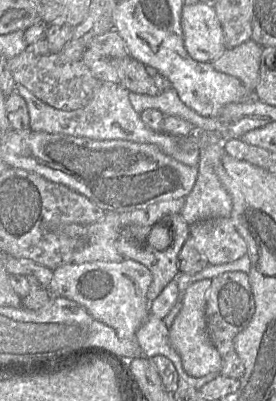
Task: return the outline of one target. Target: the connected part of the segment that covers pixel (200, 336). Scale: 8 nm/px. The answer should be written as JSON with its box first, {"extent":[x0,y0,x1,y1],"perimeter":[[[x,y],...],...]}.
{"extent":[169,279,221,377],"perimeter":[[[203,279],[193,283],[186,290],[182,309],[169,328],[169,339],[181,356],[185,371],[192,377],[203,377],[209,373],[220,372],[221,356],[211,341],[205,318],[207,295],[211,288],[211,279]]]}

